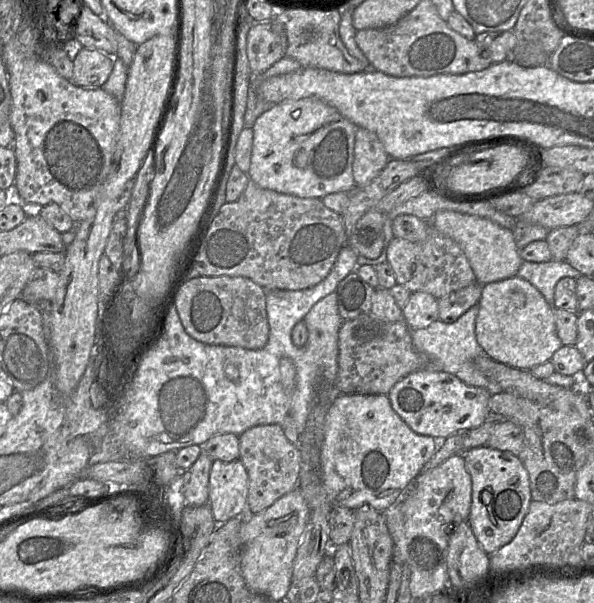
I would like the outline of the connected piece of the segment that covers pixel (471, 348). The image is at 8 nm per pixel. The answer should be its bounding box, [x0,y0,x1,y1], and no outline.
[412,303,504,395]

